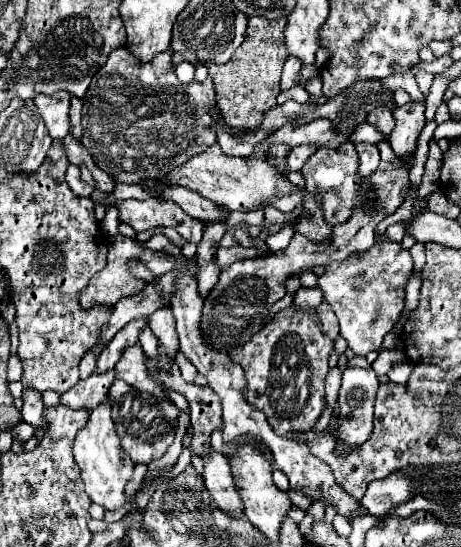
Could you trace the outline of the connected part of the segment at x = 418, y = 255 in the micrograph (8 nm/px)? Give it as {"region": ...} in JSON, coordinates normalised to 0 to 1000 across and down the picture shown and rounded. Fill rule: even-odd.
{"region":[[[902,444],[894,455],[889,455],[889,466],[898,473],[898,499],[911,503],[915,492],[920,492],[920,444]]]}

